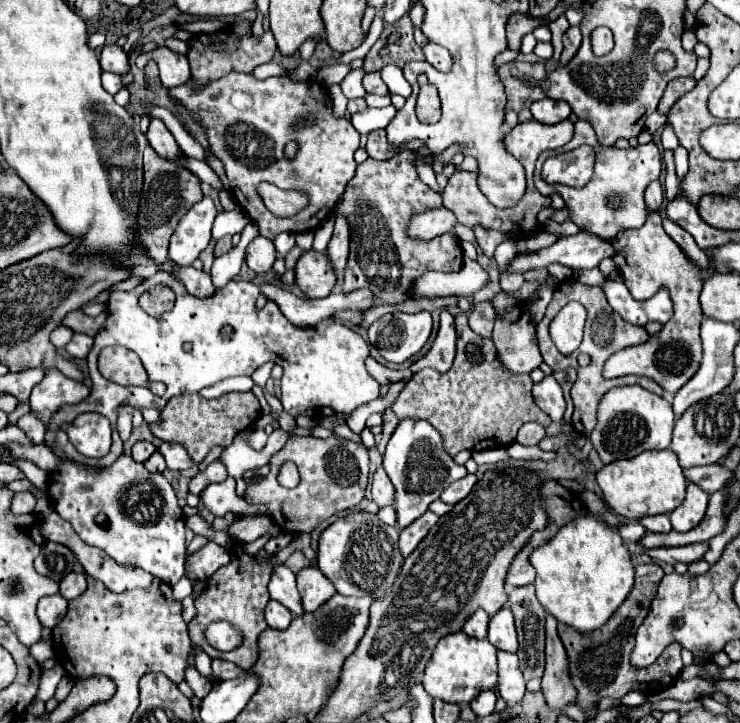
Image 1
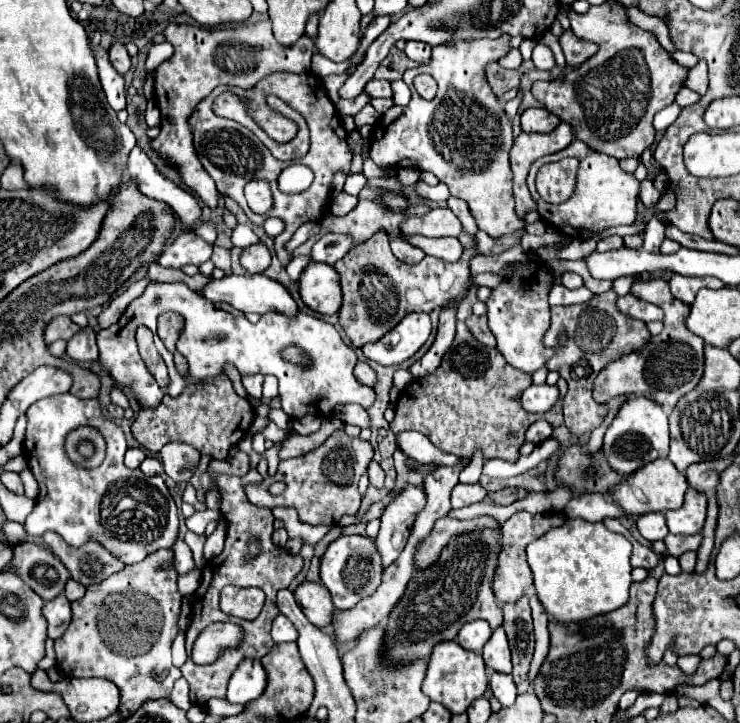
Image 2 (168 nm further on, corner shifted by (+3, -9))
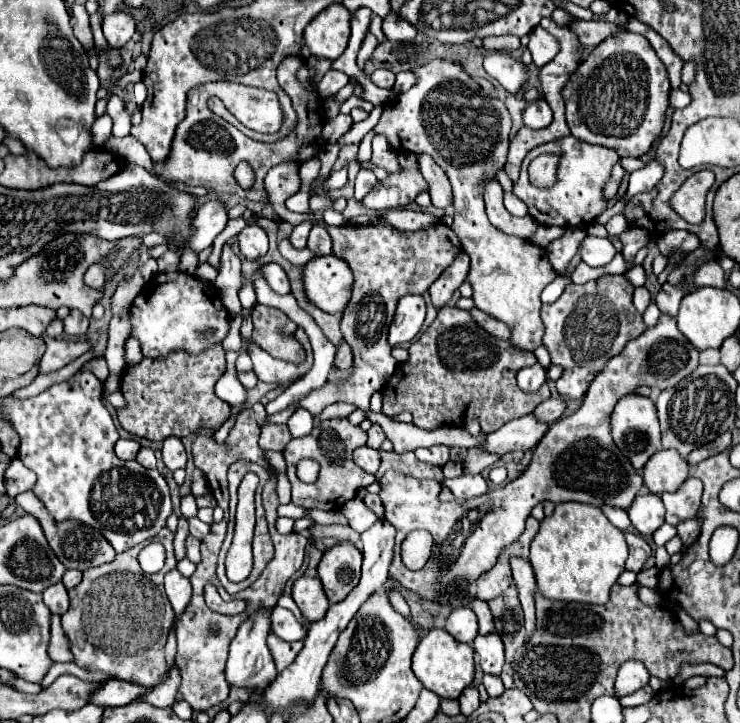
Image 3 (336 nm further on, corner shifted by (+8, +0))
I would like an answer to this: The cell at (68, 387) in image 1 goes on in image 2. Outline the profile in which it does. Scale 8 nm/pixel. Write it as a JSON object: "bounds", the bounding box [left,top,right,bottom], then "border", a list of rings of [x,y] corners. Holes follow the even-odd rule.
{"bounds":[24,392,178,564],"border":[[[66,392],[66,394],[48,396],[48,398],[34,402],[28,412],[24,456],[26,456],[28,468],[32,470],[36,482],[40,486],[40,494],[38,494],[32,514],[26,518],[26,524],[24,524],[26,532],[32,536],[42,536],[46,530],[52,530],[52,532],[60,534],[70,546],[76,546],[76,548],[88,540],[96,540],[124,564],[136,564],[160,548],[172,548],[178,538],[176,504],[160,476],[150,478],[150,476],[142,474],[142,470],[138,470],[138,468],[130,470],[124,466],[126,450],[128,450],[128,446],[126,446],[122,428],[114,420],[108,420],[102,414],[98,398],[80,400]],[[78,426],[92,426],[92,428],[100,430],[100,434],[106,440],[106,458],[104,458],[104,464],[100,464],[98,468],[88,470],[82,466],[76,466],[64,450],[64,440],[66,440],[68,432],[72,432]]]}

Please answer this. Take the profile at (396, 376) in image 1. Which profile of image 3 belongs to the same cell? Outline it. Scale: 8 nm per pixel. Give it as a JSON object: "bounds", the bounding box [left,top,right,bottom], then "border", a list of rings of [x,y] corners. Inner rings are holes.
{"bounds":[335,341,353,371],"border":[[[345,341],[339,345],[339,351],[335,355],[335,365],[339,369],[343,369],[343,371],[347,371],[347,369],[353,367],[353,351],[351,351],[351,347]]]}

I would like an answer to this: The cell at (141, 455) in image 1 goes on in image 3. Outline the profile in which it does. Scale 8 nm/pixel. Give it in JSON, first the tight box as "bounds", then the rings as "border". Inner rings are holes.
{"bounds":[115,439,141,461],"border":[[[119,439],[117,445],[115,445],[115,453],[117,453],[119,459],[127,461],[127,459],[135,459],[139,447],[141,445],[137,441],[133,441],[133,439]]]}

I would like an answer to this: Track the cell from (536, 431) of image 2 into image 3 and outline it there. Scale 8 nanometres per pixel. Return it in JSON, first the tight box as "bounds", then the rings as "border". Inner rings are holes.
{"bounds":[533,397,565,425],"border":[[[551,397],[551,399],[543,401],[543,403],[533,411],[533,415],[535,415],[537,421],[543,421],[543,423],[551,425],[551,423],[555,423],[555,421],[561,417],[563,411],[565,411],[565,401],[563,401],[561,397]]]}

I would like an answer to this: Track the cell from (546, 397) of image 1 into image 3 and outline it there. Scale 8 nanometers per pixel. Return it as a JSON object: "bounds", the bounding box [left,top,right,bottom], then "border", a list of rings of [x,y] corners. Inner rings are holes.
{"bounds":[517,363,545,393],"border":[[[535,363],[535,365],[531,365],[531,367],[525,367],[525,369],[521,369],[519,373],[517,373],[517,385],[519,385],[519,389],[521,391],[525,391],[525,393],[535,393],[535,391],[539,391],[539,387],[545,383],[545,369],[539,365],[539,363]]]}

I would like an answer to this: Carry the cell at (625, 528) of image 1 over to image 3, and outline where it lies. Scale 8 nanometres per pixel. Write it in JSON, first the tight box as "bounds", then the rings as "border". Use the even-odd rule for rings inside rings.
{"bounds":[653,523,677,547],"border":[[[663,523],[663,525],[653,533],[653,541],[655,541],[657,547],[661,547],[661,545],[665,545],[671,537],[675,537],[675,533],[677,533],[675,527],[671,527],[669,523]]]}

